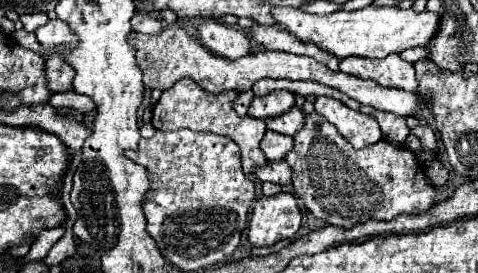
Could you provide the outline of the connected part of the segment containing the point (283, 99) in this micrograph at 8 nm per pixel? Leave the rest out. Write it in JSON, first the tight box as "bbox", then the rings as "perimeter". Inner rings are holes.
{"bbox":[249,91,295,119],"perimeter":[[[273,91],[265,97],[255,95],[249,107],[249,115],[257,119],[267,119],[273,115],[281,115],[295,105],[295,95],[291,91]]]}

